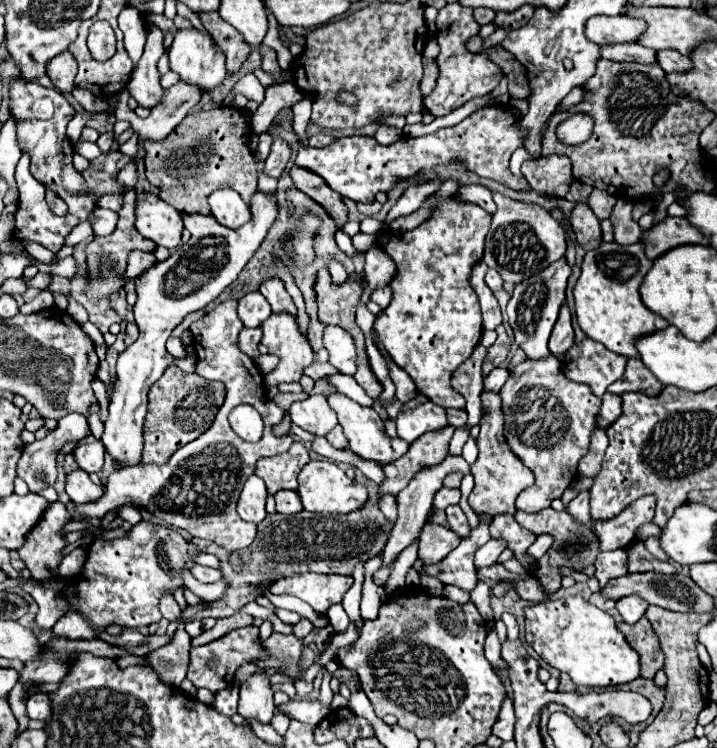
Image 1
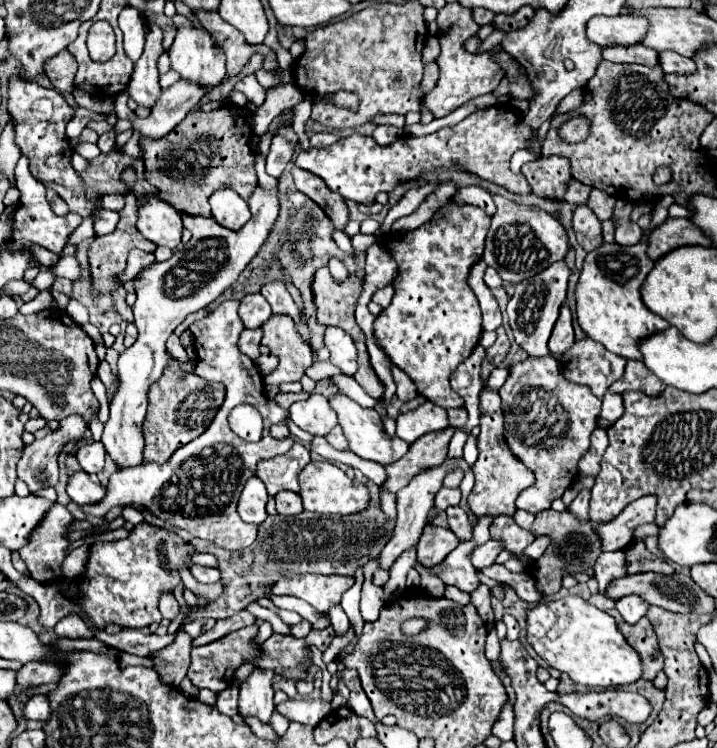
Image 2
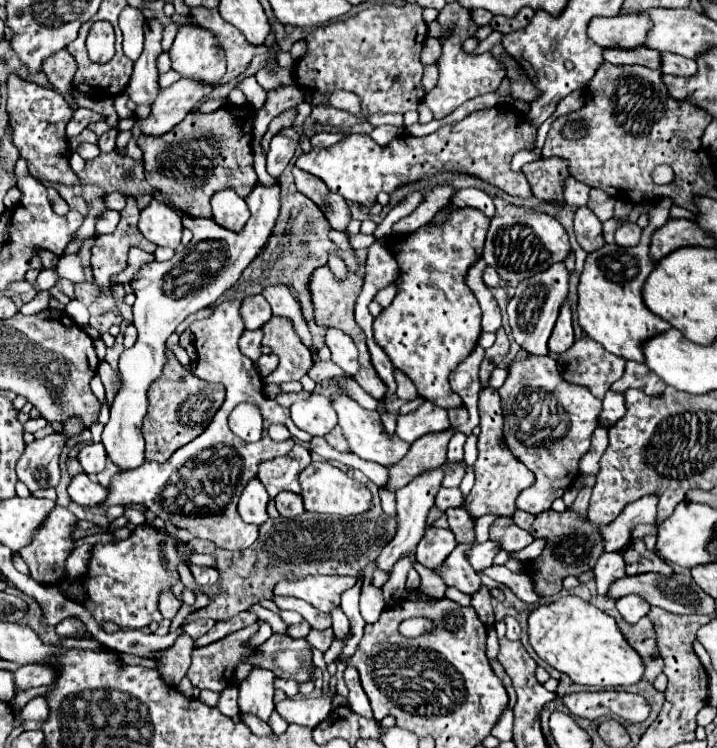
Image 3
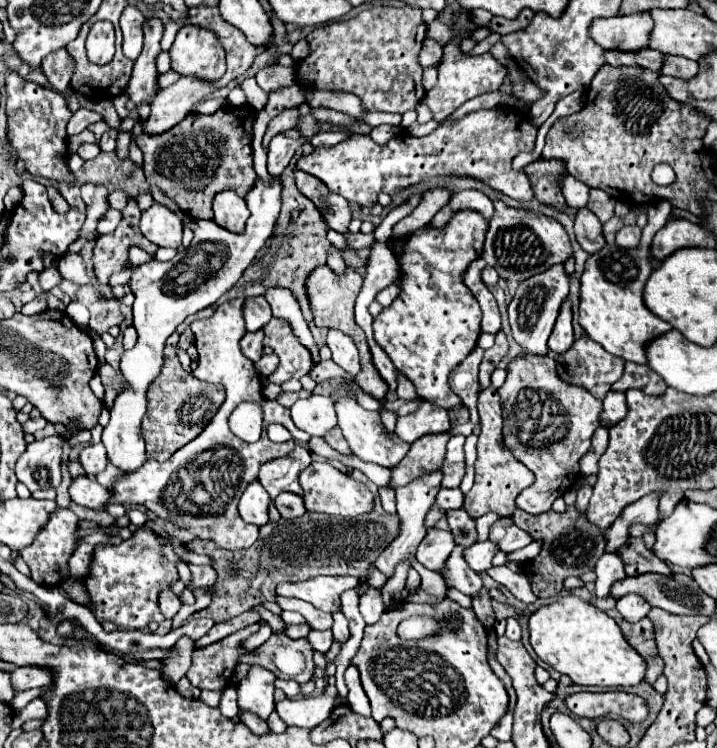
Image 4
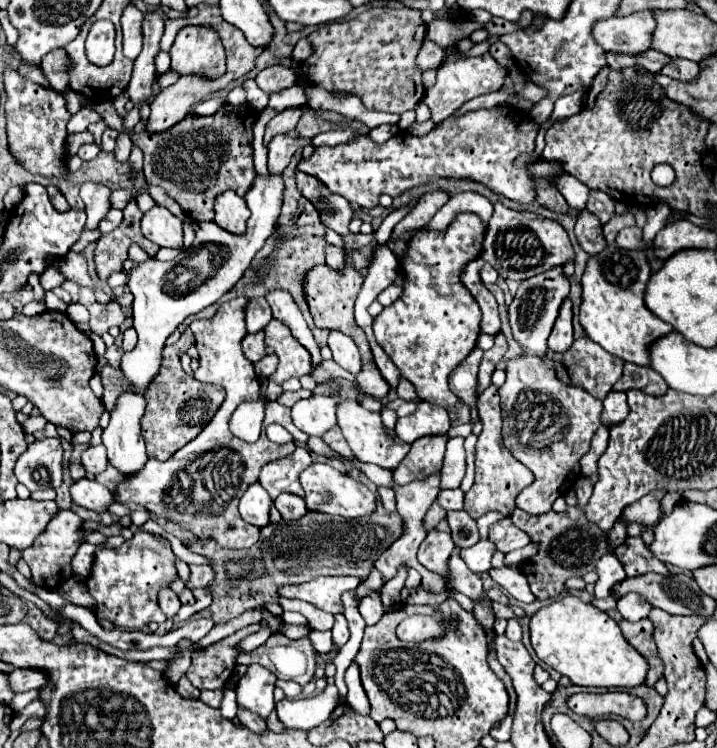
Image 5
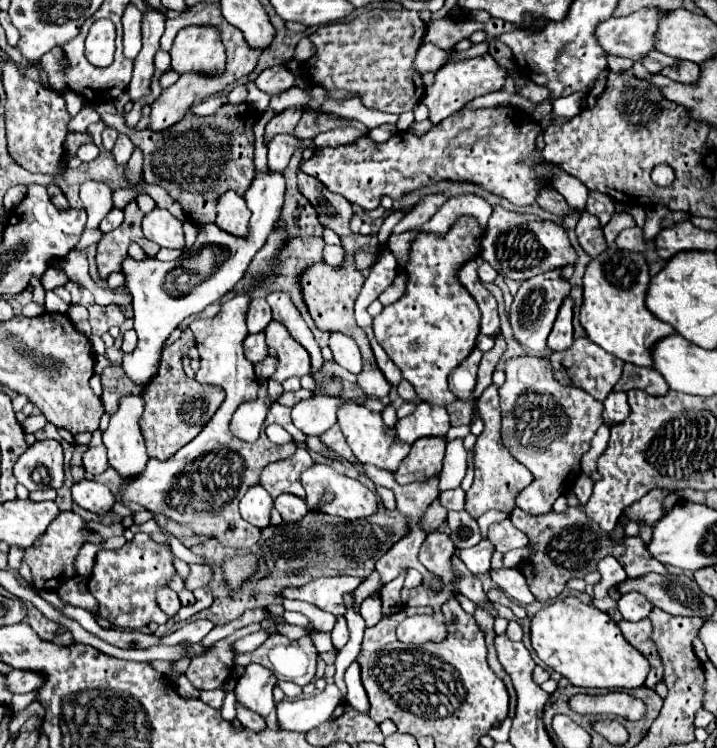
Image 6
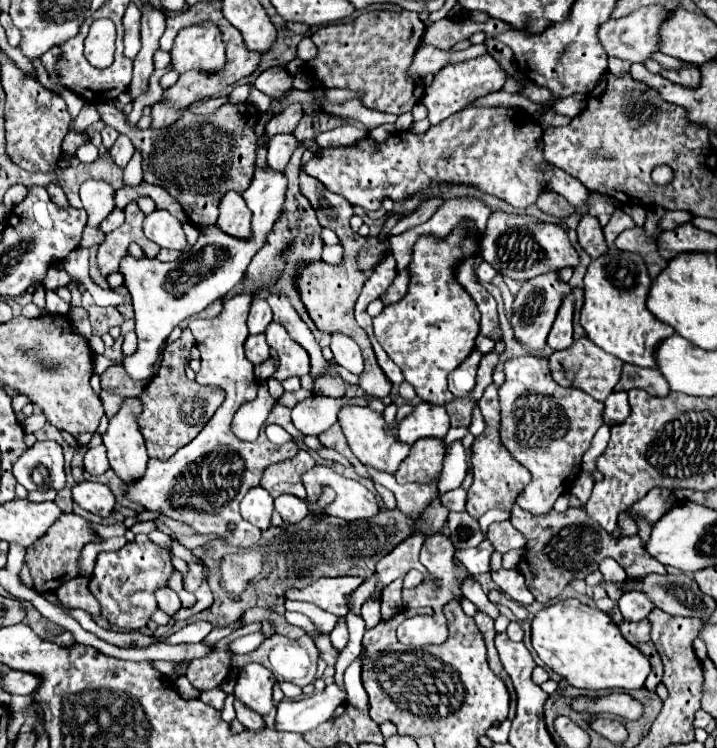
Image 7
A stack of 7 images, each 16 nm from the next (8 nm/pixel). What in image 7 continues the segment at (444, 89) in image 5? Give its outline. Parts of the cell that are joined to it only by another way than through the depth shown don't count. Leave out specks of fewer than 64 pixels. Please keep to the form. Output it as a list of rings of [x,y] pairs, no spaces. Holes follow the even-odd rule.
[[[482,54],[482,56],[468,60],[468,62],[462,62],[462,64],[446,66],[444,70],[440,70],[434,76],[434,82],[426,88],[426,94],[422,100],[422,104],[428,108],[428,120],[432,124],[440,124],[448,116],[464,110],[476,98],[502,90],[504,82],[506,82],[506,72],[500,68],[500,64],[490,54]]]

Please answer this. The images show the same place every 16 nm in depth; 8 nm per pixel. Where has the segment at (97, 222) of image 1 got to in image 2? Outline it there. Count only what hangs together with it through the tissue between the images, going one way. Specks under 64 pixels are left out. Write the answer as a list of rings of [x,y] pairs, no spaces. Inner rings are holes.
[[[102,210],[102,212],[98,212],[96,222],[94,222],[96,234],[98,234],[98,236],[104,236],[104,234],[114,232],[118,220],[120,220],[120,216],[118,216],[118,212],[114,212],[114,210]]]

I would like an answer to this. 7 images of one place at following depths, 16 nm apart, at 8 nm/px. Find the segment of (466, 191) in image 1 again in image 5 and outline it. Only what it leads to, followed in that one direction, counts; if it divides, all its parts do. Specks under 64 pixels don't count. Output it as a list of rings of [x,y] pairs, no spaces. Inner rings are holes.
[[[462,192],[462,194],[452,196],[452,198],[434,214],[434,218],[432,218],[426,226],[422,226],[422,228],[432,228],[432,230],[436,230],[436,232],[440,232],[440,230],[444,232],[444,228],[446,228],[448,224],[452,224],[452,220],[454,220],[460,212],[474,214],[474,216],[478,216],[478,218],[482,220],[482,224],[486,224],[488,218],[492,216],[494,208],[492,208],[492,204],[490,204],[484,196],[480,196],[480,194],[476,194],[476,192]]]

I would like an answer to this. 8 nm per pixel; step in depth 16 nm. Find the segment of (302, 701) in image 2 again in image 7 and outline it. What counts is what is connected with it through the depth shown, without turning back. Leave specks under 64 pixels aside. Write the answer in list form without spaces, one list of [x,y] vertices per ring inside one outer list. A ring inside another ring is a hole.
[[[334,684],[334,692],[322,690],[302,700],[282,700],[278,704],[276,726],[284,732],[306,732],[332,718],[334,710],[346,702],[346,692]]]

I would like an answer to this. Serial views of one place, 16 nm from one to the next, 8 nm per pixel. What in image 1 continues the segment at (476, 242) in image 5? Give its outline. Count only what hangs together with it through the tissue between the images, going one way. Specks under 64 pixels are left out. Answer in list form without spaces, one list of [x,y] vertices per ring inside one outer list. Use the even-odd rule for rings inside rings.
[[[446,198],[438,208],[434,208],[432,218],[406,234],[388,234],[378,240],[378,244],[390,254],[390,258],[398,266],[396,278],[390,282],[394,296],[392,302],[374,322],[376,336],[380,344],[386,348],[388,356],[394,364],[398,364],[416,384],[418,392],[424,394],[430,402],[442,408],[464,408],[464,398],[450,386],[452,372],[470,358],[472,350],[480,342],[482,336],[482,314],[480,304],[472,286],[468,284],[468,276],[472,266],[482,260],[484,238],[490,228],[490,214],[474,204],[464,204],[454,198]]]

